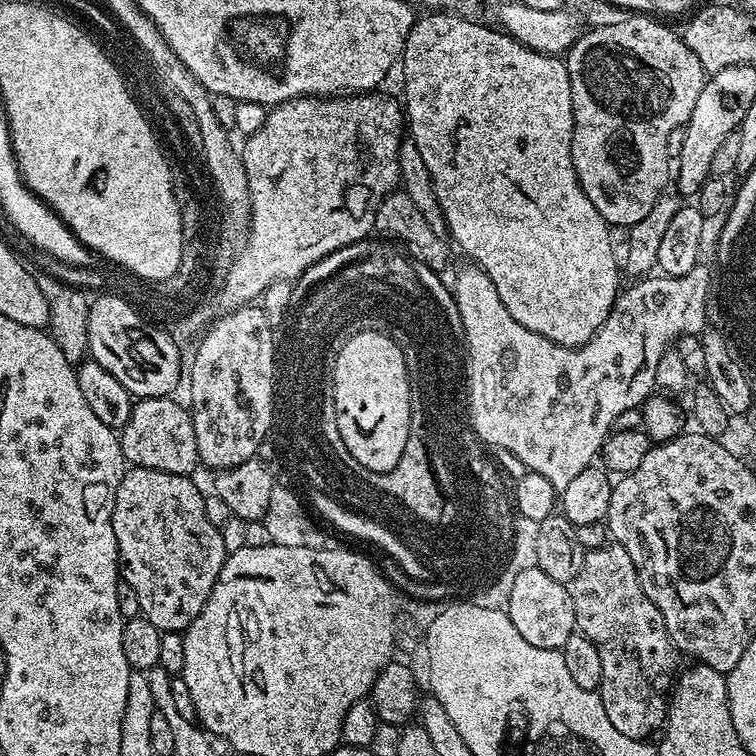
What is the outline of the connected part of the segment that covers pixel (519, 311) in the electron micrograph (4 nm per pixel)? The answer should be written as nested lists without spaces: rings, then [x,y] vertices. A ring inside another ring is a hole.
[[[435,10],[417,19],[406,38],[402,57],[402,69],[404,68],[402,107],[406,113],[406,128],[410,133],[410,139],[418,146],[418,154],[422,154],[422,159],[426,162],[426,170],[430,170],[430,178],[434,182],[434,190],[450,240],[452,235],[451,243],[453,245],[456,243],[472,259],[469,261],[475,267],[484,270],[490,282],[494,282],[494,290],[498,290],[498,298],[502,298],[506,310],[510,310],[510,314],[514,314],[514,318],[522,322],[522,326],[534,330],[534,334],[542,334],[542,338],[550,338],[550,342],[555,344],[578,348],[600,329],[602,322],[606,322],[622,288],[622,283],[620,284],[622,272],[618,267],[618,256],[616,260],[616,252],[612,249],[612,236],[608,233],[610,225],[602,218],[602,214],[598,214],[594,202],[586,198],[578,182],[578,174],[574,170],[572,161],[574,114],[568,65],[560,56],[548,56],[544,52],[530,50],[507,32],[493,28],[487,28],[484,24],[475,24],[472,18],[464,14]]]

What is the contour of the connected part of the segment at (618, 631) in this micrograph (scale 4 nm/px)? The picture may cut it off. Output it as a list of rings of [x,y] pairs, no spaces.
[[[605,542],[600,548],[589,548],[584,553],[582,570],[578,570],[578,578],[567,585],[568,593],[574,606],[574,618],[579,635],[590,638],[598,650],[598,658],[602,658],[602,682],[598,689],[600,701],[606,710],[606,718],[610,718],[610,726],[618,730],[618,734],[626,734],[626,738],[647,741],[665,727],[668,718],[668,706],[674,681],[678,676],[676,659],[678,653],[670,634],[666,630],[666,622],[662,622],[662,614],[650,598],[646,598],[646,590],[642,590],[642,582],[638,578],[638,570],[634,562],[630,562],[630,554],[622,550],[615,542]]]

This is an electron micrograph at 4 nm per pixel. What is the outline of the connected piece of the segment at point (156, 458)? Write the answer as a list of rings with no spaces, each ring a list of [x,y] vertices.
[[[162,396],[140,398],[132,405],[132,413],[126,426],[119,429],[120,445],[129,465],[150,470],[162,470],[179,476],[192,476],[200,464],[198,438],[194,438],[194,426],[189,409],[175,404],[175,399]]]

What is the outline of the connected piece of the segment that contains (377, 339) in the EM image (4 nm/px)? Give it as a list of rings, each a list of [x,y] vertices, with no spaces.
[[[356,336],[356,340],[340,355],[340,369],[334,372],[334,410],[338,432],[346,449],[362,466],[371,472],[394,470],[410,434],[410,400],[405,393],[405,376],[402,352],[379,336]]]

